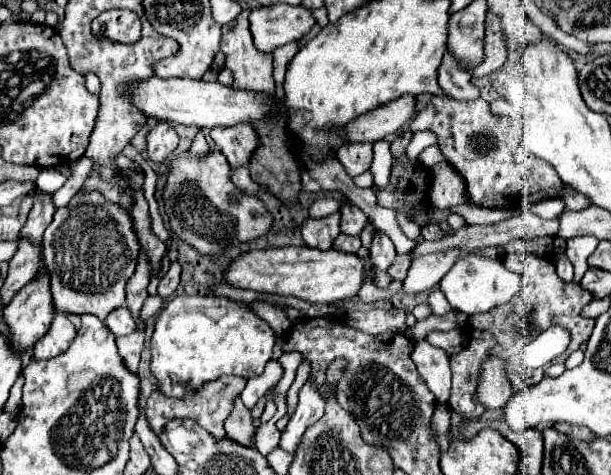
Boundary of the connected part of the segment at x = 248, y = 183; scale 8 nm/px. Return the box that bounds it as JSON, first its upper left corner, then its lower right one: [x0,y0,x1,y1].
[230,167,262,195]

